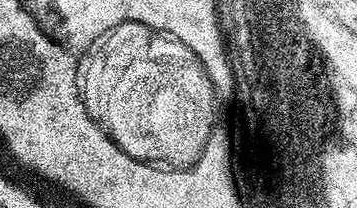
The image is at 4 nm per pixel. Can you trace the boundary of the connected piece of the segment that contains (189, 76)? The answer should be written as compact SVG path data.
M138 22L117 25L93 49L81 76L82 102L93 122L132 159L172 169L193 166L215 129L217 97L195 52Z

